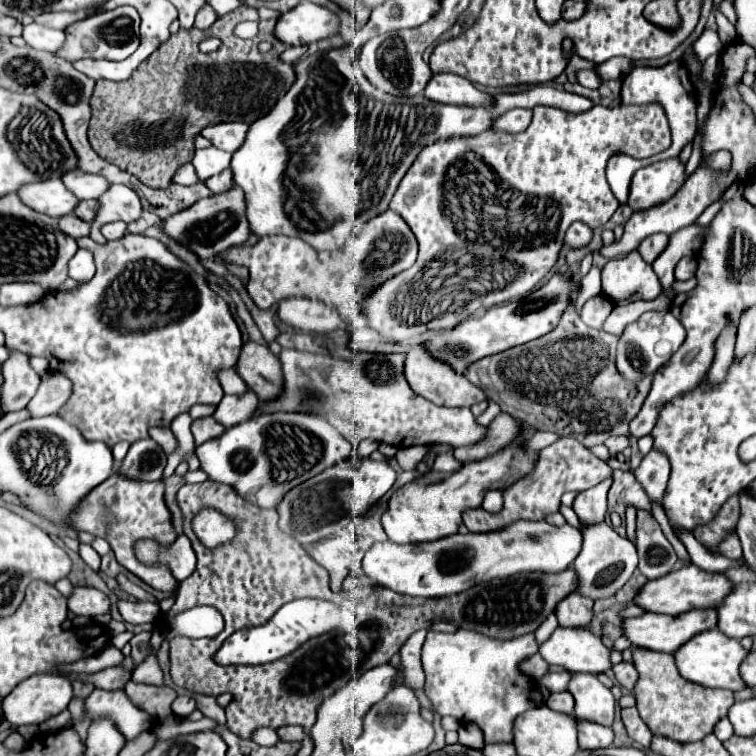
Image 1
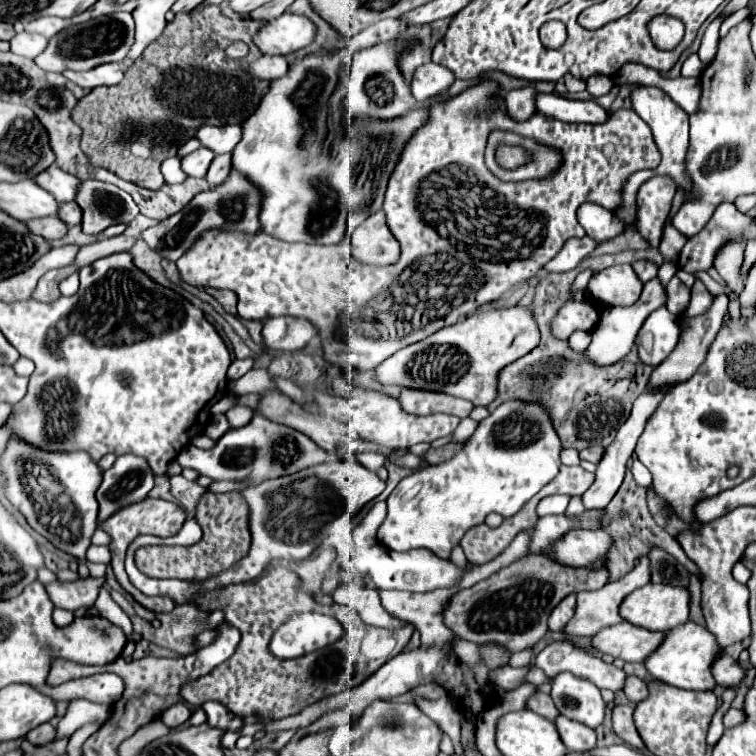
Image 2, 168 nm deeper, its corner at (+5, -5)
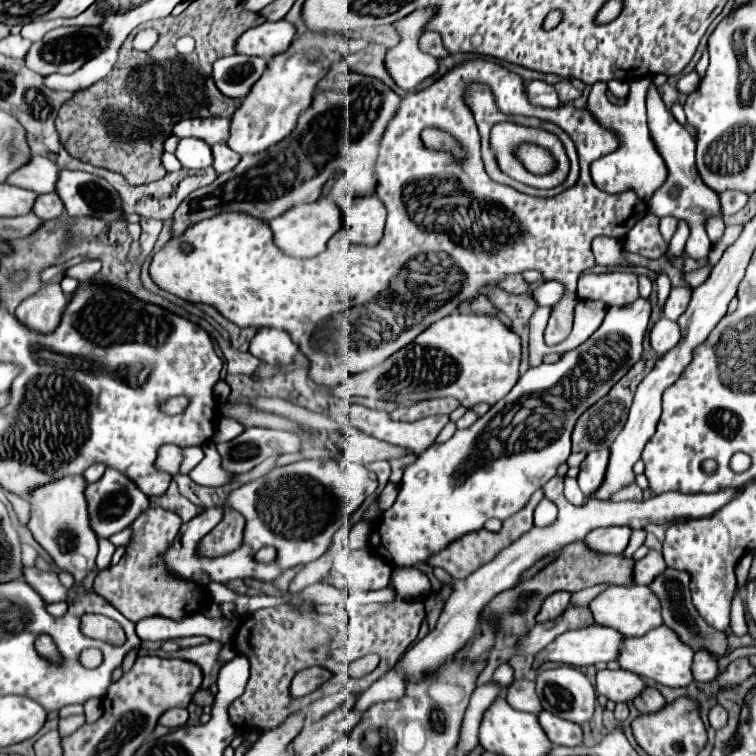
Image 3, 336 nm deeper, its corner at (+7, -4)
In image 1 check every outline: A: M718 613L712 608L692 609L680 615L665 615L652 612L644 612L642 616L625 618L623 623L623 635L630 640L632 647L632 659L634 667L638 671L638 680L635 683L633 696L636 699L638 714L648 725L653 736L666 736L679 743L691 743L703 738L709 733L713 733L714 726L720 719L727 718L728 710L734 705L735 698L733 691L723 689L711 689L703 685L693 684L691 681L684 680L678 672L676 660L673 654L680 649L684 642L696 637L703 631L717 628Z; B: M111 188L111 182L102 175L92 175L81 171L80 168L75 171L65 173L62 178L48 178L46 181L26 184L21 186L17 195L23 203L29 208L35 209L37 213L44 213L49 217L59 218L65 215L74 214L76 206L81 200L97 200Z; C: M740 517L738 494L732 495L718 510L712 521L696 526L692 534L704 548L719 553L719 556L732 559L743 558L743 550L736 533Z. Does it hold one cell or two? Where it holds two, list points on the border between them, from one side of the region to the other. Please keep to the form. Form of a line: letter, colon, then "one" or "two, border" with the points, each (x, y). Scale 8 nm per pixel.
A: two, border (633, 647), (645, 647), (672, 654)
B: two, border (61, 178), (65, 186), (80, 200)
C: two, border (735, 532), (730, 533), (711, 550)

